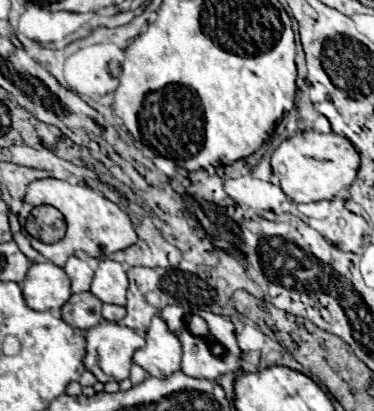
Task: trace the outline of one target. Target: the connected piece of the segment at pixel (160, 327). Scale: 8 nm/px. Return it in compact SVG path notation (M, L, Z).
M153 318L147 330L147 344L135 352L133 362L155 378L167 378L181 370L181 344L177 336L169 332L163 318Z

